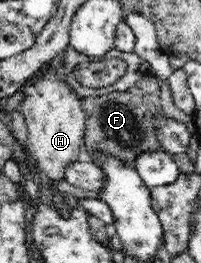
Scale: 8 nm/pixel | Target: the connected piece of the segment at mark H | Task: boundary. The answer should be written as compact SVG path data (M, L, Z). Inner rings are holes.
M46 67L44 71L32 77L29 84L34 85L34 93L27 95L20 105L28 126L28 144L37 163L37 170L46 171L46 177L64 179L64 167L71 166L84 158L84 131L87 130L87 115L68 85L53 77L55 70Z

